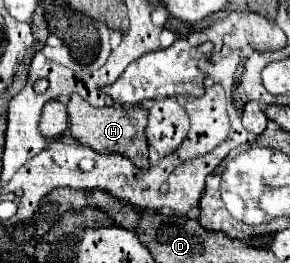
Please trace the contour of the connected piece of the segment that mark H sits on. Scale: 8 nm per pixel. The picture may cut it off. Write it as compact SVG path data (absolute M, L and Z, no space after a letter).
M77 93L71 95L67 103L67 115L69 115L69 131L71 135L81 143L91 147L97 153L121 153L123 157L131 159L131 163L139 169L149 167L149 151L147 151L147 137L145 137L145 125L147 125L147 111L141 107L91 107L83 97Z

